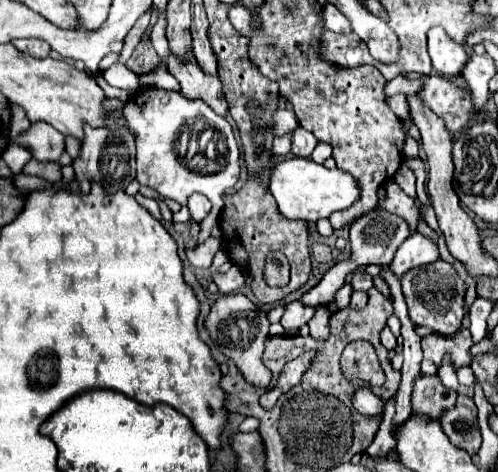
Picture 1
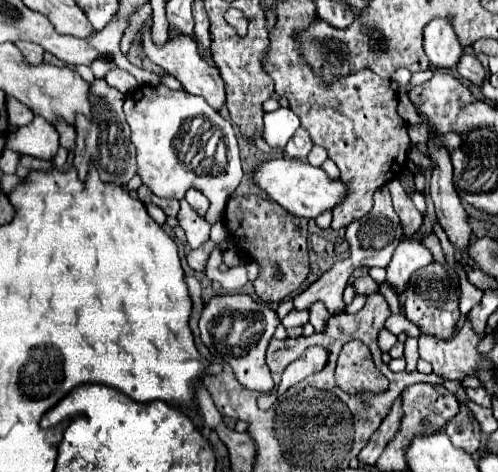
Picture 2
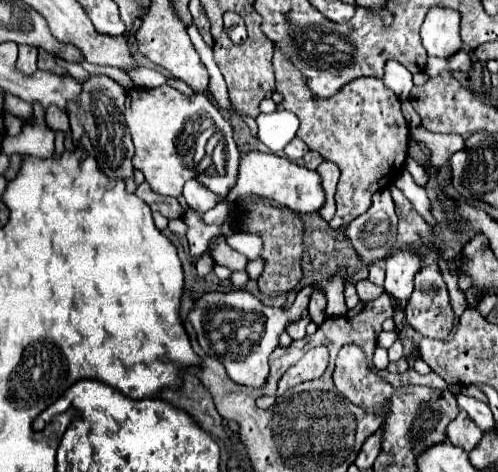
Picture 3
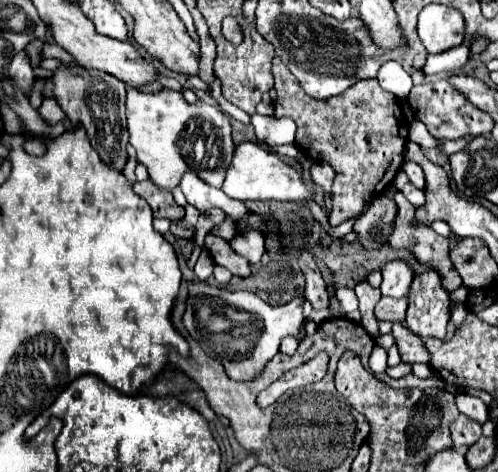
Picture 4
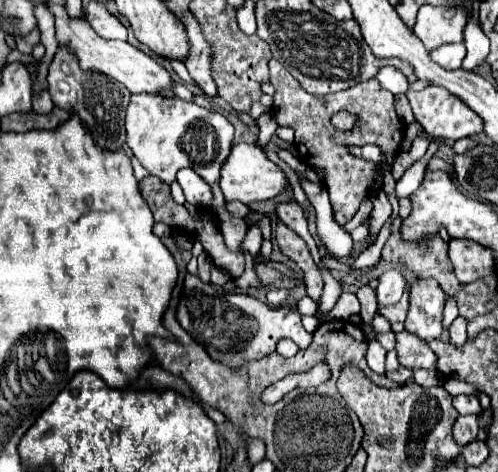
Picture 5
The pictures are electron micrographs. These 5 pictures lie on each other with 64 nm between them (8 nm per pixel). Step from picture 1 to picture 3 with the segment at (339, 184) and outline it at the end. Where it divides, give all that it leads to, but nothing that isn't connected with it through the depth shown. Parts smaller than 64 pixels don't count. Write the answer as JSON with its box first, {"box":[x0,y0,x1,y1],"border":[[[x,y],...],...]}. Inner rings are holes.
{"box":[228,152,326,214],"border":[[[246,152],[240,158],[240,172],[238,172],[238,182],[230,190],[228,200],[234,202],[244,194],[256,194],[260,198],[268,198],[280,206],[290,208],[292,212],[298,214],[314,214],[318,212],[326,198],[324,198],[324,188],[322,188],[322,178],[316,170],[308,170],[304,166],[298,166],[296,162],[276,156],[276,154],[264,154],[264,152]]]}

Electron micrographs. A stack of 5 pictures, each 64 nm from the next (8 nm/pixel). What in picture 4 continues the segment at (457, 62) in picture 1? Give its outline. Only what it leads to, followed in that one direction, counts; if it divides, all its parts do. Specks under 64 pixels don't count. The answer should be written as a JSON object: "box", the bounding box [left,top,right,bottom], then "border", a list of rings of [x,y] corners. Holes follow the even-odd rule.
{"box":[418,4,464,54],"border":[[[430,4],[420,12],[418,36],[430,54],[440,54],[464,42],[464,18],[456,8]]]}

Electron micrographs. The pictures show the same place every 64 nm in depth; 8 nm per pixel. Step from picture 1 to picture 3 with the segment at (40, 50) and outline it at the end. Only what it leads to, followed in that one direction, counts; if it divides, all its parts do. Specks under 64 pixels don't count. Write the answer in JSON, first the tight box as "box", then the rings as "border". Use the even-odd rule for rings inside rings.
{"box":[16,44,38,74],"border":[[[20,44],[20,56],[18,56],[18,62],[16,62],[18,70],[32,74],[32,72],[38,70],[36,62],[38,62],[38,48],[28,46],[28,44]]]}

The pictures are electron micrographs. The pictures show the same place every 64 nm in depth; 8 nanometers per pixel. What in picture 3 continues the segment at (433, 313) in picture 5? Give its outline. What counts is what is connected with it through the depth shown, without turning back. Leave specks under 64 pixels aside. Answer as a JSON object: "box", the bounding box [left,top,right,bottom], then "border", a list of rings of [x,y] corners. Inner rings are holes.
{"box":[404,264,454,340],"border":[[[436,264],[432,266],[424,266],[416,272],[416,278],[414,278],[414,292],[412,296],[408,298],[406,306],[404,306],[404,312],[406,312],[406,320],[408,324],[422,336],[428,336],[428,338],[438,338],[438,340],[446,340],[452,326],[454,326],[454,310],[450,306],[450,296],[448,296],[448,288],[446,288],[446,282],[442,280],[442,272]]]}

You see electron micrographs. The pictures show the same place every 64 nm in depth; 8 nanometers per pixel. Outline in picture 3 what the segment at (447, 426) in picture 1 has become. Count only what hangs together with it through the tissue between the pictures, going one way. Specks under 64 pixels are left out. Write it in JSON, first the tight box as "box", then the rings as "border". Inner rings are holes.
{"box":[446,410,482,452],"border":[[[462,410],[450,424],[448,424],[448,432],[446,432],[448,440],[454,446],[464,448],[466,452],[472,452],[472,448],[476,448],[476,444],[482,438],[482,430],[476,426],[476,422]]]}

